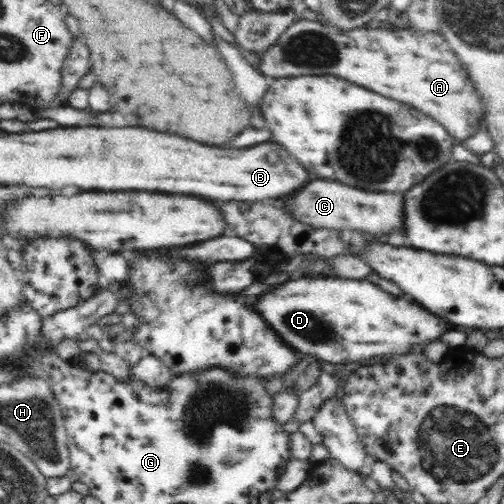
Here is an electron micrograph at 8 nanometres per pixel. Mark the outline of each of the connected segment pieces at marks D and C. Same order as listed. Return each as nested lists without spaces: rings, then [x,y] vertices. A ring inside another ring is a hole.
[[[294,278],[277,284],[253,303],[270,329],[301,355],[312,355],[334,365],[366,363],[374,357],[410,354],[412,346],[428,344],[446,332],[446,326],[430,312],[400,300],[372,282],[322,278]]]
[[[310,180],[296,194],[286,198],[286,206],[296,220],[310,227],[336,230],[362,230],[372,234],[388,234],[392,230],[402,230],[404,216],[403,194],[390,192],[370,192],[346,186],[332,180]]]

